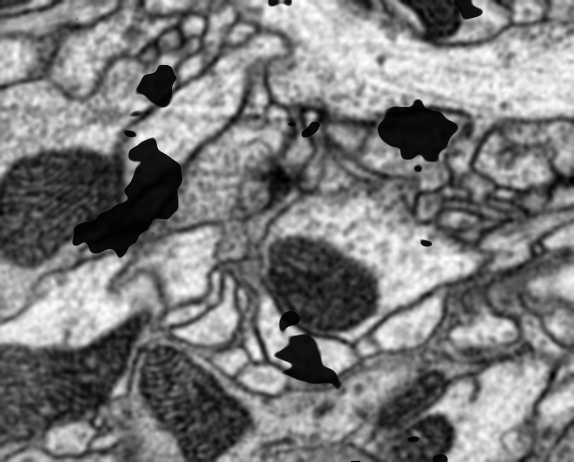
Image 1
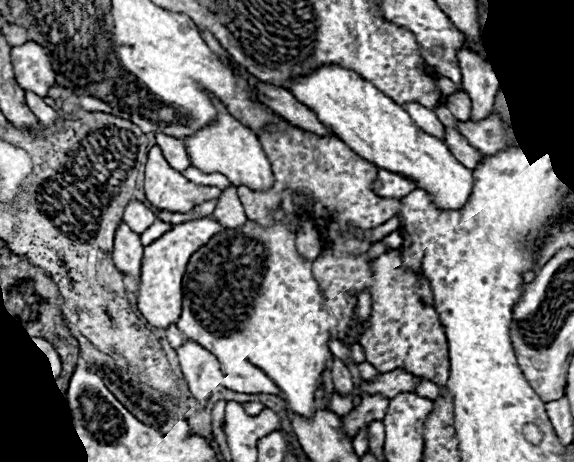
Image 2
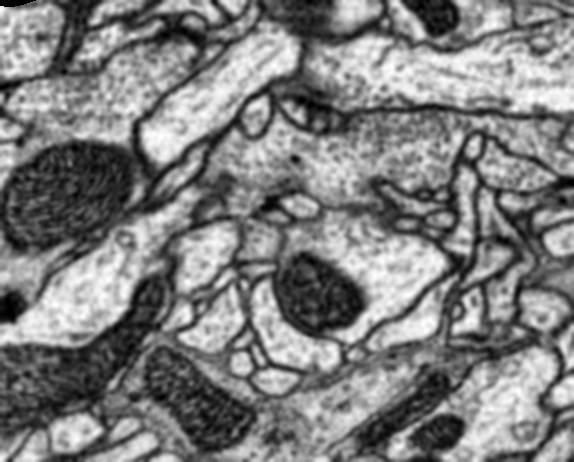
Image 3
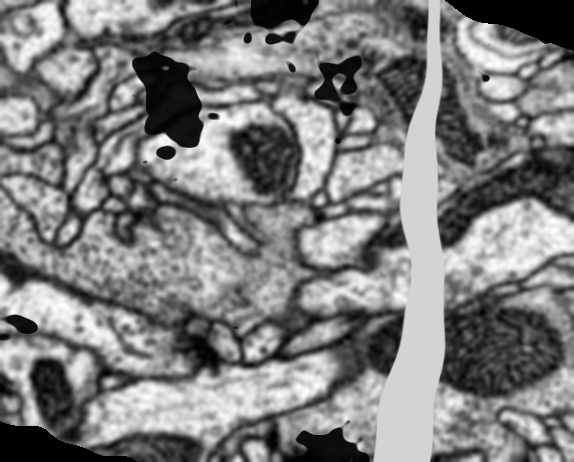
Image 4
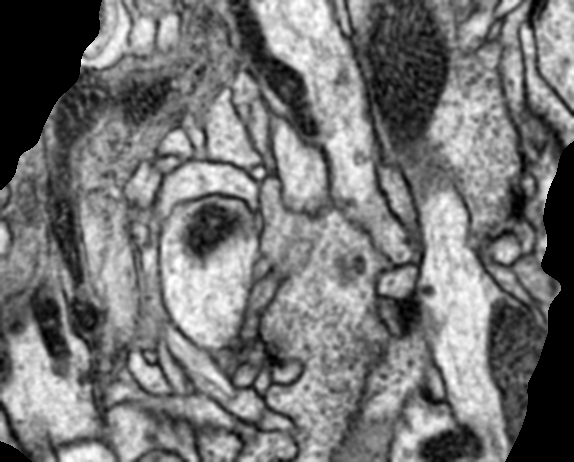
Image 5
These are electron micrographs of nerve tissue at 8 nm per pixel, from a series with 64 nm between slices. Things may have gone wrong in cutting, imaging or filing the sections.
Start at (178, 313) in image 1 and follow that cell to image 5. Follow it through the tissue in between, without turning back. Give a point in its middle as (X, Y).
(244, 86)

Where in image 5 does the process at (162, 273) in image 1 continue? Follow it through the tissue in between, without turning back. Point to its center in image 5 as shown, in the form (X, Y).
(304, 176)

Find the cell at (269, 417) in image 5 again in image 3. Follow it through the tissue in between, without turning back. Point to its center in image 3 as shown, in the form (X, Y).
(473, 149)

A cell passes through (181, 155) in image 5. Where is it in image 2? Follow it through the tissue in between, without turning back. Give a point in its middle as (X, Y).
(137, 216)

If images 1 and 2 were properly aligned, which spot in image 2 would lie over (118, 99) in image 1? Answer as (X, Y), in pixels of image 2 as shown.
(371, 47)

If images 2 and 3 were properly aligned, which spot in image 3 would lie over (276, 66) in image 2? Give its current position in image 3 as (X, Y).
(118, 196)

